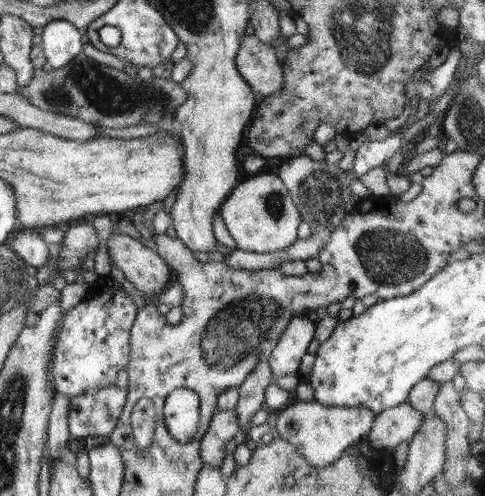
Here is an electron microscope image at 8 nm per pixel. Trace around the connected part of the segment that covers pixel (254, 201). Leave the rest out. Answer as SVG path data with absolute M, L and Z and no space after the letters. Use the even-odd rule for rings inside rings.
M258 173L238 182L219 211L237 248L246 252L267 253L290 247L298 239L298 225L303 220L286 185L270 173Z

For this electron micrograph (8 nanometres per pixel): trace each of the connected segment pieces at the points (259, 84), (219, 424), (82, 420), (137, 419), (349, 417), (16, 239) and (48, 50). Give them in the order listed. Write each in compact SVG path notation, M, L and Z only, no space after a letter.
M251 30L244 36L241 36L241 45L236 53L235 61L240 76L256 92L260 92L265 97L279 94L284 80L283 65L280 63L275 49L264 44L256 35L251 33Z
M216 410L206 434L200 441L199 451L204 464L220 469L226 456L224 445L234 439L239 431L238 414L234 410Z
M116 385L72 397L68 409L70 436L74 439L109 436L126 402L127 390Z
M149 399L136 402L131 413L131 426L135 445L138 448L149 448L154 441L155 405Z
M295 400L276 414L275 435L293 444L311 467L327 467L340 458L346 448L367 441L375 416L370 407L326 407L314 402Z
M20 229L14 232L12 240L6 243L16 255L21 256L31 267L36 269L47 263L50 254L47 243L40 236L40 229Z
M52 20L43 27L41 47L47 68L62 68L83 52L82 46L82 32L66 20Z

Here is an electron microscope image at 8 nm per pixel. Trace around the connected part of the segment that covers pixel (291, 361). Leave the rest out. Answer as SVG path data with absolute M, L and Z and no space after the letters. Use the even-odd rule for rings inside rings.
M293 316L268 358L272 374L278 378L290 374L298 376L302 358L314 335L315 325L308 317Z

